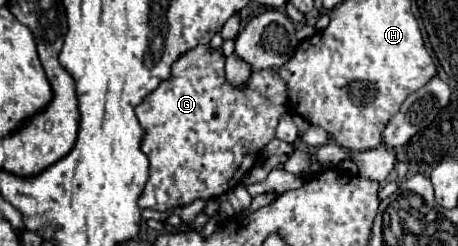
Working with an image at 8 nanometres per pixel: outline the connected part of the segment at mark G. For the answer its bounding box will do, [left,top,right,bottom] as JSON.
[136,46,286,210]

